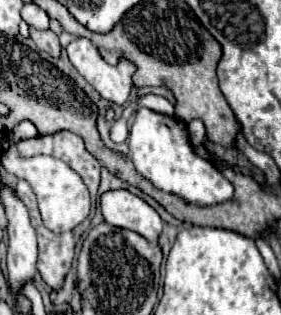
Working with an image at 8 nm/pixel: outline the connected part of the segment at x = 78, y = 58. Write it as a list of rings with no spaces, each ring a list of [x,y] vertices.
[[[77,37],[71,45],[67,45],[67,55],[85,81],[91,83],[109,103],[127,103],[133,89],[133,73],[137,71],[133,61],[123,57],[117,65],[109,65],[103,61],[97,47],[83,37]]]

